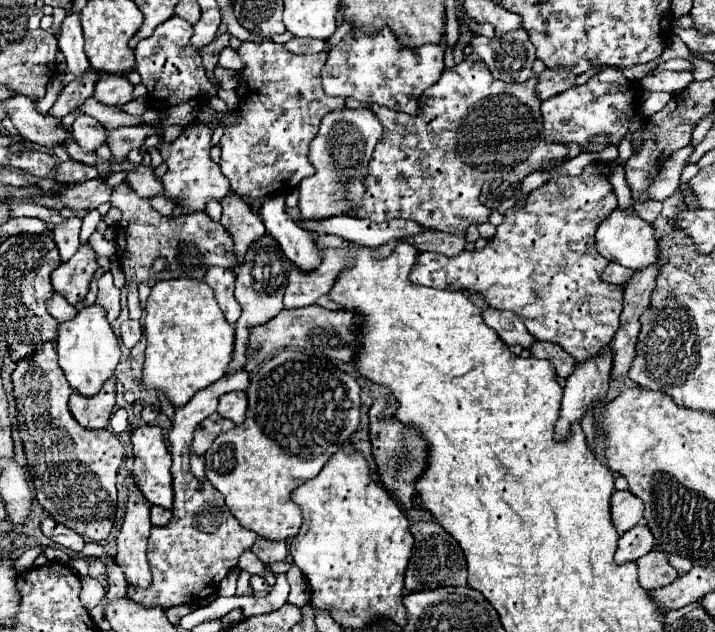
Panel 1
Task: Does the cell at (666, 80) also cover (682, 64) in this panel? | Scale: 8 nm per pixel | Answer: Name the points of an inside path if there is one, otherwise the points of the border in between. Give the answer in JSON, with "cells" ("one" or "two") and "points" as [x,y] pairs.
{"cells":"two","points":[[655,72],[660,73],[661,71],[666,70],[692,71]]}

